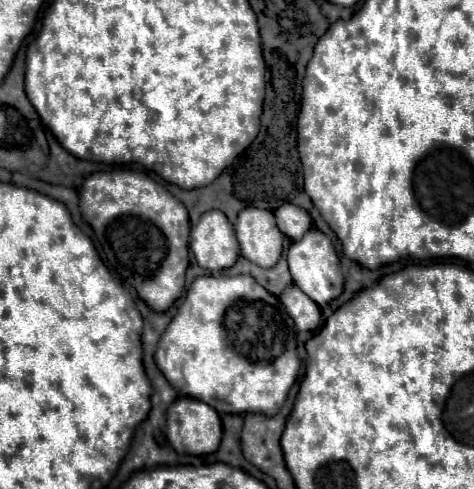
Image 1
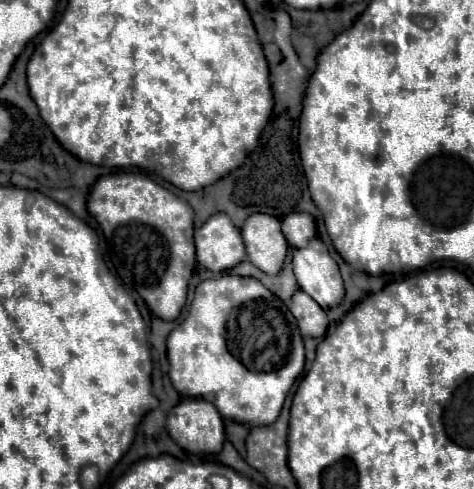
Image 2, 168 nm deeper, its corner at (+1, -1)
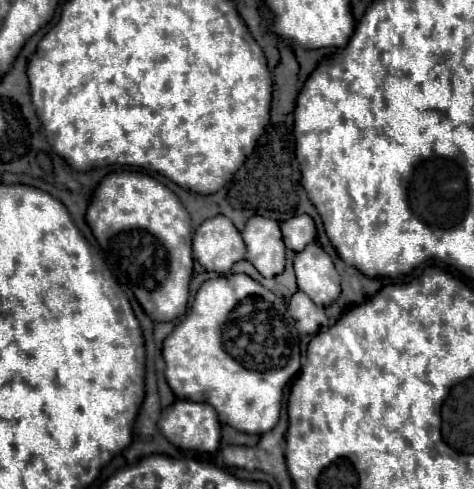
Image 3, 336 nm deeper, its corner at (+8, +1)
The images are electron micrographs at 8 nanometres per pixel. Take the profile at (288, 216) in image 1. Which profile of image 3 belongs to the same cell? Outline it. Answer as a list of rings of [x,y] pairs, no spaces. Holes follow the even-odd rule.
[[[308,214],[292,216],[290,220],[282,222],[280,228],[282,228],[286,248],[290,248],[294,252],[304,250],[304,246],[314,242],[314,238],[316,238],[316,224]]]

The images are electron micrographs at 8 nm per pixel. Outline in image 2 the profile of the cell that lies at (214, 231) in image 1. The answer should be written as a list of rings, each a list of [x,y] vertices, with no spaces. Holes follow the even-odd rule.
[[[223,212],[213,214],[195,230],[195,250],[197,262],[211,272],[231,270],[245,258],[241,232]]]

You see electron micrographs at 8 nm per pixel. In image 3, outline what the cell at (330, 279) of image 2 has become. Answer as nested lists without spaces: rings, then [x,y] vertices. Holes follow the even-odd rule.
[[[308,244],[294,258],[298,288],[318,306],[330,306],[340,296],[340,276],[332,258],[316,244]]]

